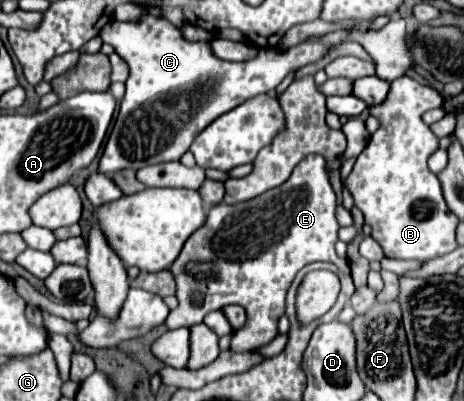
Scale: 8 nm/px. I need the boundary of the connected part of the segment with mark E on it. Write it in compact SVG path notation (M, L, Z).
M320 154L306 156L282 186L264 192L254 200L234 204L234 206L222 202L210 208L206 224L186 240L178 260L170 268L176 278L176 286L178 286L176 298L180 300L180 304L176 310L168 314L164 326L168 330L180 326L194 326L200 324L204 316L212 310L220 310L228 304L240 304L246 308L248 322L246 328L236 330L230 348L234 352L252 352L256 348L270 344L278 336L278 320L284 314L284 300L286 300L288 286L292 284L294 276L302 266L316 260L326 260L346 268L347 270L342 271L350 273L349 265L340 263L341 259L334 250L338 242L338 230L340 224L336 220L336 194L328 180L326 158L322 158Z

